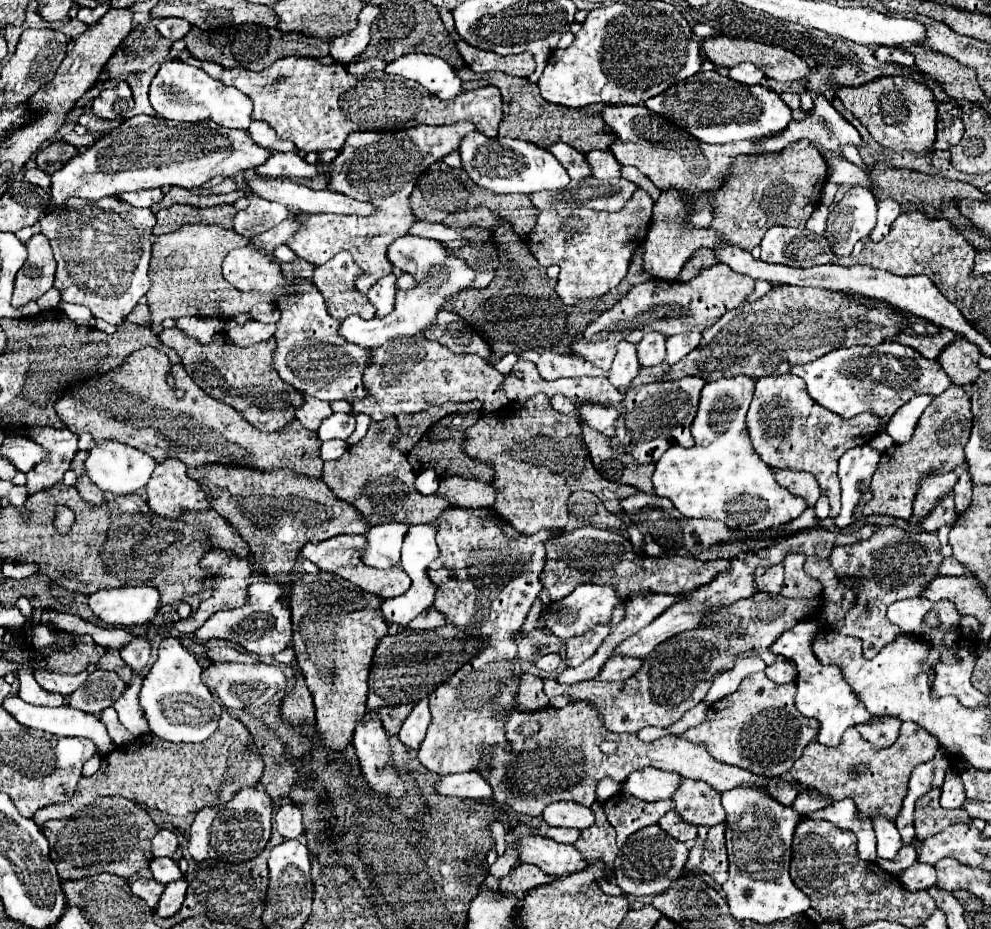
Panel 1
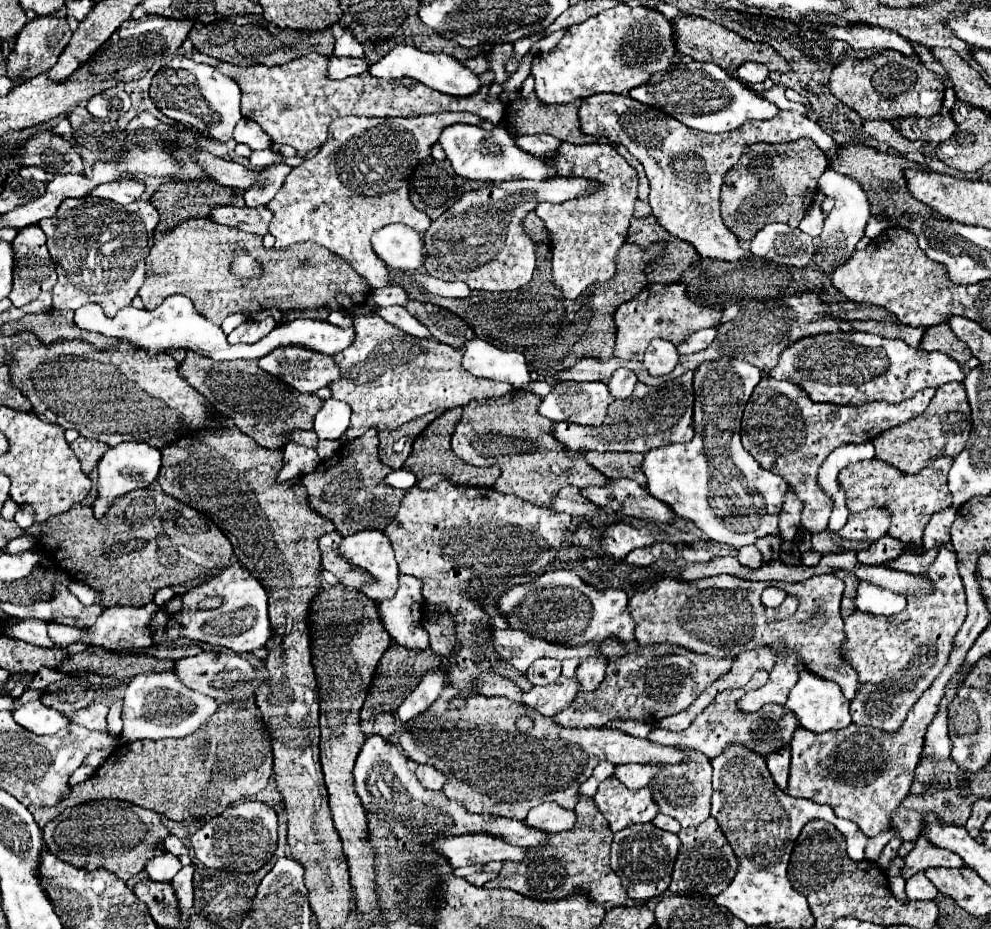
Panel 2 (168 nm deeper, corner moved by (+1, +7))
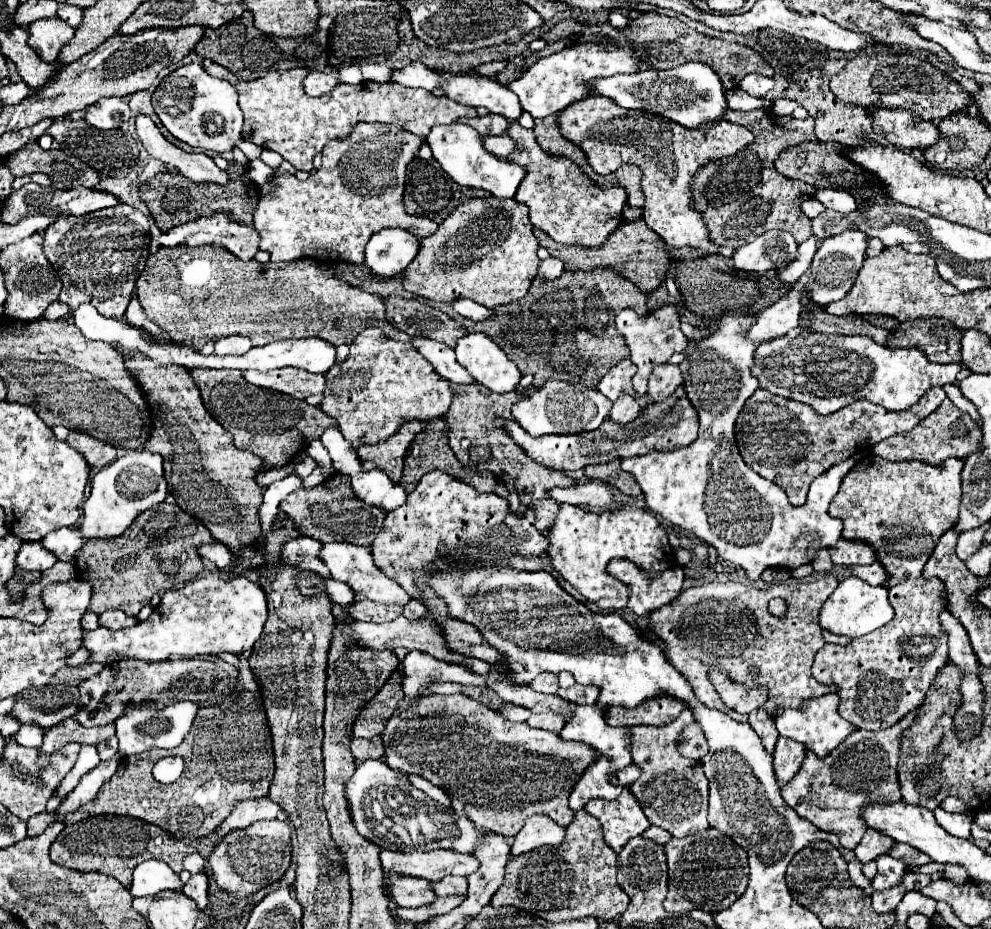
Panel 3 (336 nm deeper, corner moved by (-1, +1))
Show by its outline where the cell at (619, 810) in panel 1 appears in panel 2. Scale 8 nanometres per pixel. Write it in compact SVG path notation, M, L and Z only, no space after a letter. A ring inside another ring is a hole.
M615 777L603 781L593 799L613 833L633 823L649 823L659 813L649 789L631 791L621 785Z

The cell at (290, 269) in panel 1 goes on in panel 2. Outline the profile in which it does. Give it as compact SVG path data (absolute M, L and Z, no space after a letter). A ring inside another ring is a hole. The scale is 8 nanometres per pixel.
M189 219L169 233L157 231L145 265L145 283L139 289L145 309L155 309L171 295L185 295L193 301L197 313L215 325L221 325L221 321L233 313L245 313L249 321L271 317L277 325L285 325L299 317L327 321L331 311L341 311L337 303L339 293L349 295L355 305L365 305L371 291L367 281L329 249L315 243L299 243L281 251L265 249L261 237L217 225L209 219ZM235 249L245 249L252 254L261 265L261 277L241 281L231 273Z

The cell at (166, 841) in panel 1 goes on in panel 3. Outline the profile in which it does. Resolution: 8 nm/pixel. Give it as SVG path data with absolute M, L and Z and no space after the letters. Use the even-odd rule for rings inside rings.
M191 853L185 857L185 863L183 867L189 871L189 873L199 873L205 869L205 859L199 855L199 853Z

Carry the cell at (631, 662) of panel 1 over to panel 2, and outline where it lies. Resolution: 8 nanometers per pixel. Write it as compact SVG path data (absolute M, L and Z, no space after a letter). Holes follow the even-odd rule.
M587 657L581 661L581 665L577 667L577 681L579 681L579 691L577 693L589 693L595 691L599 687L599 683L603 681L605 669L607 669L607 659L603 657Z

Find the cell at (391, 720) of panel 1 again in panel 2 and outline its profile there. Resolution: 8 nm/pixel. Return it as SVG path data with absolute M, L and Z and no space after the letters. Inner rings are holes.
M379 713L369 721L361 721L361 731L365 733L365 737L381 735L387 739L389 735L395 733L395 717L391 713Z

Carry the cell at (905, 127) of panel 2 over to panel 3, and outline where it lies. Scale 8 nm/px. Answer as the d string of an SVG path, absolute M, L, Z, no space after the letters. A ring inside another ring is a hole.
M877 109L873 111L873 129L895 147L927 149L933 147L941 133L933 121L923 121L913 111Z

